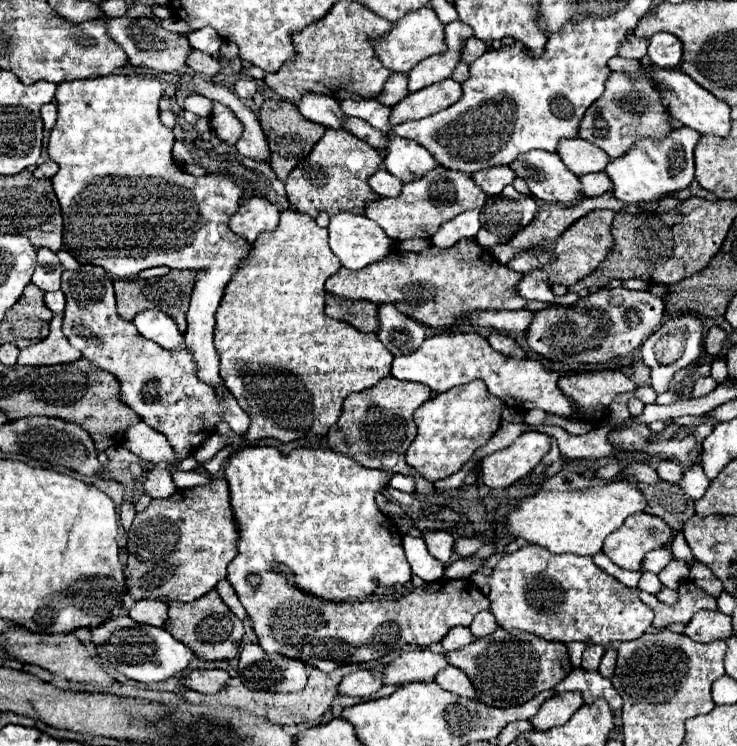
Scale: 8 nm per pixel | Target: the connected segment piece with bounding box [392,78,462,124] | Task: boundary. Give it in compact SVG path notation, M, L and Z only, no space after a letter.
M448 78L418 92L410 92L400 104L392 110L392 124L400 124L404 120L418 120L430 114L436 114L448 108L452 102L458 102L462 96L462 86Z

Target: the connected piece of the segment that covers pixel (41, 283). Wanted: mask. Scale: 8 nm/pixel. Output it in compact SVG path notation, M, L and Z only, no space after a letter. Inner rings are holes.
M40 248L38 250L38 266L32 274L32 284L36 284L44 292L58 290L62 272L64 272L64 266L60 264L60 260L56 260L56 254L46 248Z

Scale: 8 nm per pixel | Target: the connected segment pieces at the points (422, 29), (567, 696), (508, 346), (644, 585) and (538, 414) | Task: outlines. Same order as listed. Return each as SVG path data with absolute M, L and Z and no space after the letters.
M420 8L416 12L412 12L410 16L404 16L404 20L398 20L392 28L392 32L384 34L382 40L374 42L376 54L380 58L380 62L386 68L392 68L392 72L410 72L420 60L432 56L432 54L440 54L446 48L444 42L444 24L438 20L436 12L432 8Z
M562 692L554 694L550 700L546 700L536 716L530 718L536 730L550 730L554 726L566 724L572 714L584 704L580 692Z
M492 332L488 336L488 342L492 344L494 350L498 350L506 356L512 356L512 358L524 358L524 354L526 354L510 336L504 336L504 334L498 334L498 332Z
M642 572L642 578L640 578L640 582L638 582L638 588L644 590L644 592L648 592L648 594L654 594L654 596L656 596L656 594L662 590L662 582L658 580L656 574Z
M528 410L526 414L524 414L524 422L526 424L530 424L530 426L542 426L544 424L544 420L546 420L546 412L544 410Z

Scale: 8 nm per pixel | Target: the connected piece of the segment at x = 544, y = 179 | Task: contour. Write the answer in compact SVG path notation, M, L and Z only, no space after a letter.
M532 150L516 158L510 168L526 180L530 194L544 202L574 202L582 198L582 184L572 174L558 154Z

